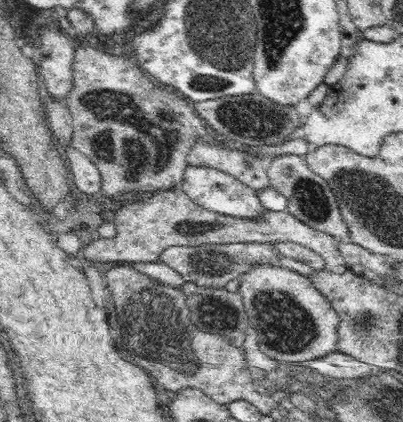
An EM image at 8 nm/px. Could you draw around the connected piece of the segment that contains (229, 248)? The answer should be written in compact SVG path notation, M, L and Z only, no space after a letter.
M259 242L201 244L195 248L181 246L167 248L161 254L161 261L177 270L183 280L194 283L196 286L225 288L231 280L242 278L252 270L253 266L259 266L260 263L269 264L269 267L282 267L281 256L277 247Z

